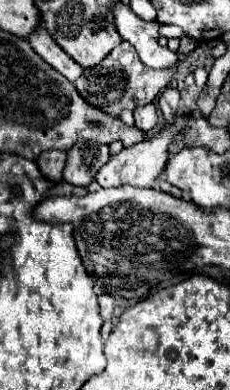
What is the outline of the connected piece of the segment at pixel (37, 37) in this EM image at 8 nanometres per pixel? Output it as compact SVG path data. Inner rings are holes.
M39 25L31 35L29 35L29 43L33 47L33 51L37 55L41 55L53 69L57 69L61 75L65 75L69 81L75 81L81 73L83 67L79 63L75 63L55 41L53 37L45 31L43 25Z

